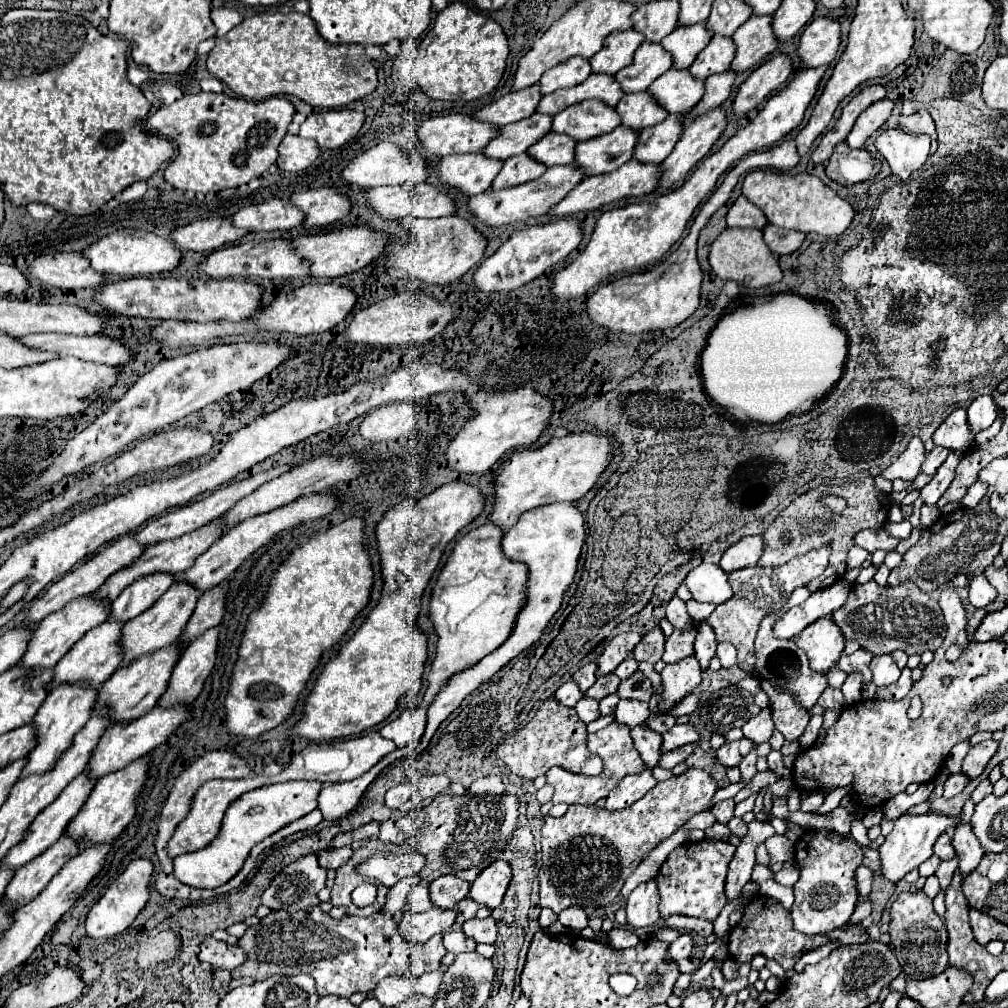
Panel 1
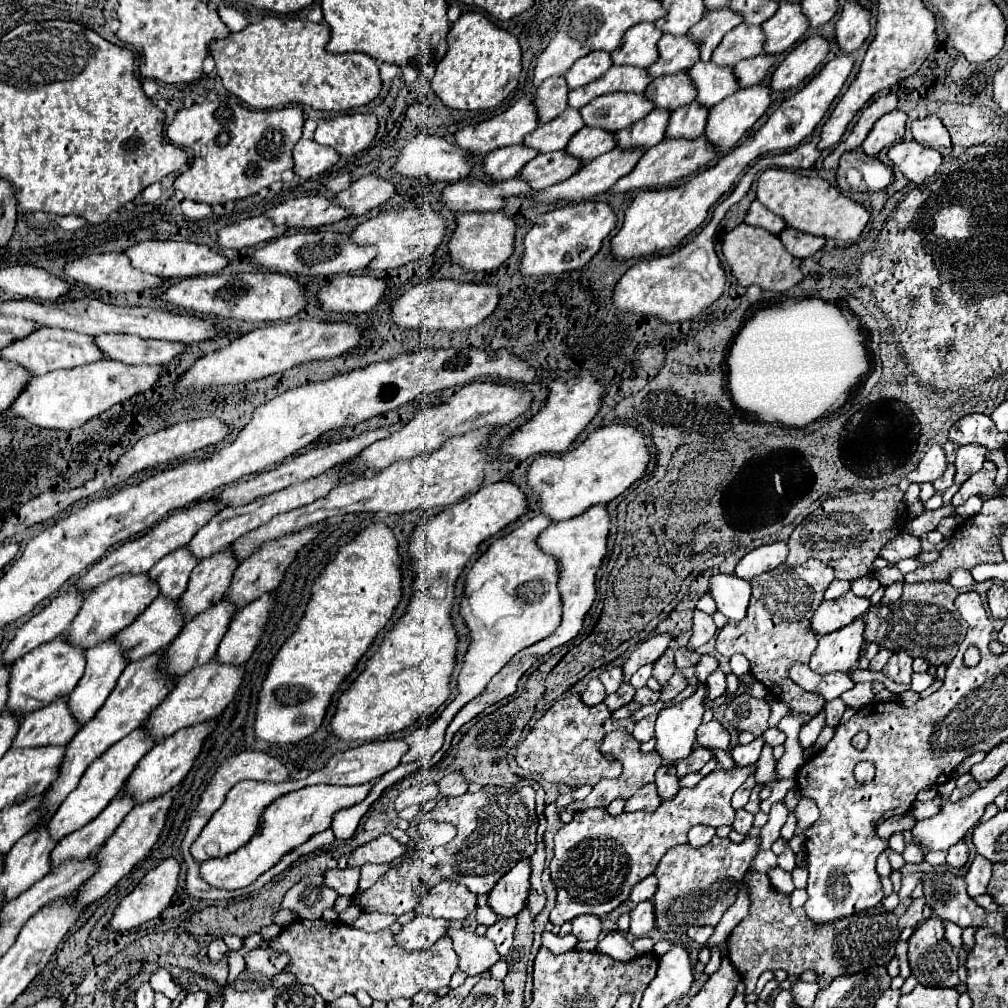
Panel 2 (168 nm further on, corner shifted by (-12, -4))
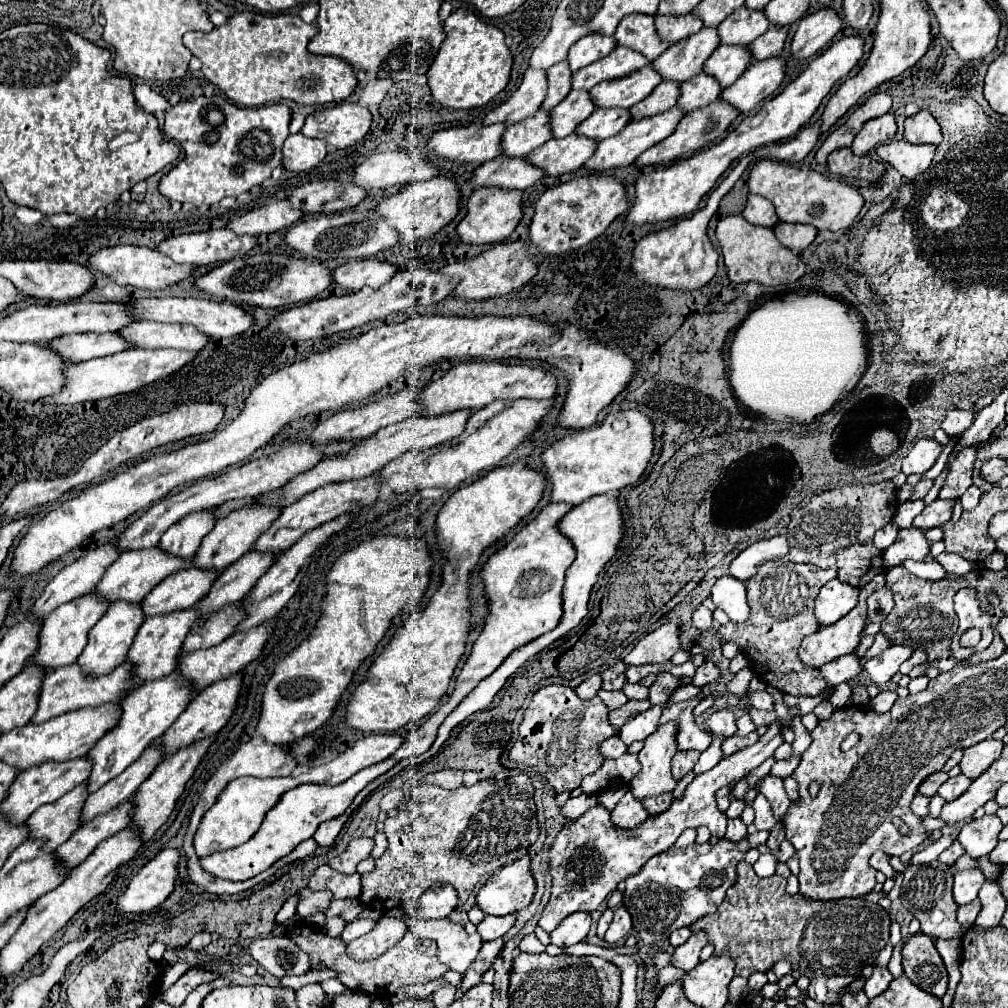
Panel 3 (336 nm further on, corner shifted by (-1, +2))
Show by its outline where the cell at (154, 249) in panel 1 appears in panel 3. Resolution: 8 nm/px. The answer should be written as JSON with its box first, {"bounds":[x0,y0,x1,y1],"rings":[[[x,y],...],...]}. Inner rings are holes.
{"bounds":[157,228,255,266],"rings":[[[221,228],[167,238],[157,246],[157,252],[169,256],[177,264],[205,266],[215,262],[229,262],[237,256],[243,256],[255,246],[255,242],[255,236],[237,236],[235,232]]]}

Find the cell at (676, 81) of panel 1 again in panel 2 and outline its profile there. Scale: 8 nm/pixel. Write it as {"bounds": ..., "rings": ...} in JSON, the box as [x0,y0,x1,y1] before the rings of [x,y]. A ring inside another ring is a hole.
{"bounds":[688,62,738,106],"rings":[[[698,62],[688,70],[696,90],[698,102],[702,106],[714,106],[726,96],[734,94],[738,86],[738,78],[734,74],[734,66],[718,66],[714,62]]]}

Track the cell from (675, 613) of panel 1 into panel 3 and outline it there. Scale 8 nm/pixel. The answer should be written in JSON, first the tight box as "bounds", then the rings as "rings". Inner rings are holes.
{"bounds":[693,606,713,630],"rings":[[[697,606],[695,608],[695,612],[693,612],[693,626],[697,628],[697,630],[707,630],[709,626],[711,626],[711,622],[713,622],[713,616],[711,616],[711,610],[707,610],[705,606]]]}

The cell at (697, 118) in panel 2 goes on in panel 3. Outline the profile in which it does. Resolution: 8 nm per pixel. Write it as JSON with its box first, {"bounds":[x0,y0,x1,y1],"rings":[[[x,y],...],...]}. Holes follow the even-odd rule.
{"bounds":[677,72,721,114],"rings":[[[701,72],[687,84],[681,84],[677,106],[683,110],[683,114],[691,114],[699,108],[705,108],[713,100],[717,100],[719,94],[721,94],[721,86],[715,82],[715,78]]]}

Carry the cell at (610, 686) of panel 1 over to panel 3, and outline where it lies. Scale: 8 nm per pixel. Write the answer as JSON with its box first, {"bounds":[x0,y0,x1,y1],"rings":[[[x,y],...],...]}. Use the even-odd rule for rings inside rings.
{"bounds":[599,690,627,710],"rings":[[[599,690],[599,698],[603,700],[603,704],[609,708],[609,710],[615,710],[615,708],[621,708],[625,702],[627,702],[627,696],[623,694],[623,690]]]}

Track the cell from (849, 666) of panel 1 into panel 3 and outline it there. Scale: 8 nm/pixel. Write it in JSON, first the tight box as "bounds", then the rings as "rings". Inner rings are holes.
{"bounds":[861,632,891,664],"rings":[[[879,632],[877,636],[875,636],[875,642],[873,642],[873,646],[867,650],[867,654],[861,658],[861,664],[865,664],[869,658],[873,658],[873,656],[877,656],[877,654],[881,654],[885,648],[889,648],[891,646],[891,642]]]}

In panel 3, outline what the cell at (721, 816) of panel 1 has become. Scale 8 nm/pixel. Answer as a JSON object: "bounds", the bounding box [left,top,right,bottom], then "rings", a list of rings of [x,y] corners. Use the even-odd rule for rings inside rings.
{"bounds":[725,818,747,840],"rings":[[[741,818],[727,820],[727,832],[725,832],[725,838],[727,840],[741,840],[745,836],[747,836],[747,826],[743,824]]]}

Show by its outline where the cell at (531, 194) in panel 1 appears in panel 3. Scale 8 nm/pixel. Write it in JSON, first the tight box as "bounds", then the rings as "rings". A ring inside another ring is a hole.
{"bounds":[583,106,683,174],"rings":[[[675,106],[663,114],[657,114],[657,116],[651,116],[651,118],[645,118],[645,120],[639,120],[639,122],[629,122],[619,134],[615,134],[613,138],[607,138],[607,140],[601,140],[597,144],[597,150],[595,154],[583,164],[585,170],[591,170],[595,174],[601,174],[605,170],[611,170],[611,168],[619,168],[619,166],[629,166],[635,162],[635,158],[647,150],[649,146],[655,146],[657,142],[665,140],[677,126],[677,122],[683,118],[683,112]]]}

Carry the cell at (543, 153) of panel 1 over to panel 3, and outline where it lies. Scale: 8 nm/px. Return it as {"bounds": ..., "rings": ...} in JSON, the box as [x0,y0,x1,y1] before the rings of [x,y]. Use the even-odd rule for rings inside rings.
{"bounds":[575,108,629,142],"rings":[[[597,108],[587,120],[583,120],[579,124],[579,128],[575,130],[575,134],[579,136],[589,136],[595,142],[601,142],[605,138],[615,136],[617,132],[621,132],[627,126],[629,120],[629,110],[625,108]]]}

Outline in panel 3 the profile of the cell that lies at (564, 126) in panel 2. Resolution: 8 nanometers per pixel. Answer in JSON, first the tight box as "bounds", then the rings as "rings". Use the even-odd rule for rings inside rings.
{"bounds":[549,90,595,138],"rings":[[[571,90],[567,98],[549,112],[549,126],[553,138],[569,136],[581,124],[581,120],[585,120],[593,110],[595,106],[587,90]]]}

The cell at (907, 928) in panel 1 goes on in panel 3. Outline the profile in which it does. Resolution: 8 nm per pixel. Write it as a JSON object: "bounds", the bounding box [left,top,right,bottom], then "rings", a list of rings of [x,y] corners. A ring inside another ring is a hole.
{"bounds":[901,932,949,998],"rings":[[[917,932],[909,940],[905,940],[901,954],[905,976],[911,978],[919,988],[939,998],[947,992],[949,978],[943,958],[939,956],[933,940],[927,934]]]}

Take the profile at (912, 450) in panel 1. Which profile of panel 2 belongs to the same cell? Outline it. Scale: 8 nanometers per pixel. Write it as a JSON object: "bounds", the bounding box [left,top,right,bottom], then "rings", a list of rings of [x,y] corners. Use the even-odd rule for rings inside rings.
{"bounds":[906,444,948,484],"rings":[[[934,444],[934,446],[924,454],[922,462],[918,464],[918,468],[912,470],[906,478],[908,478],[910,482],[918,482],[918,484],[922,484],[922,482],[934,482],[934,480],[946,470],[946,464],[948,464],[948,460],[946,460],[946,454],[944,454],[942,446]]]}

